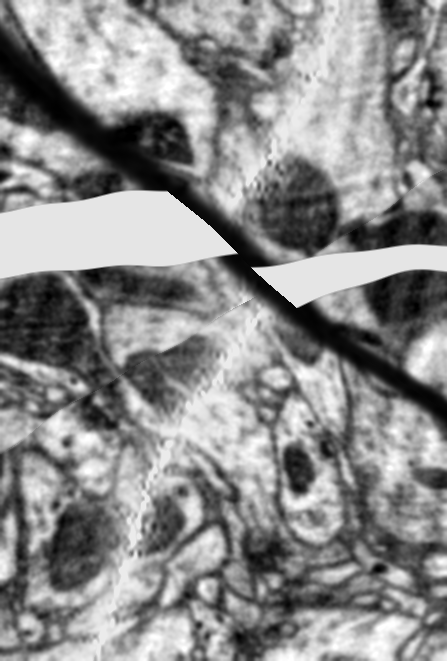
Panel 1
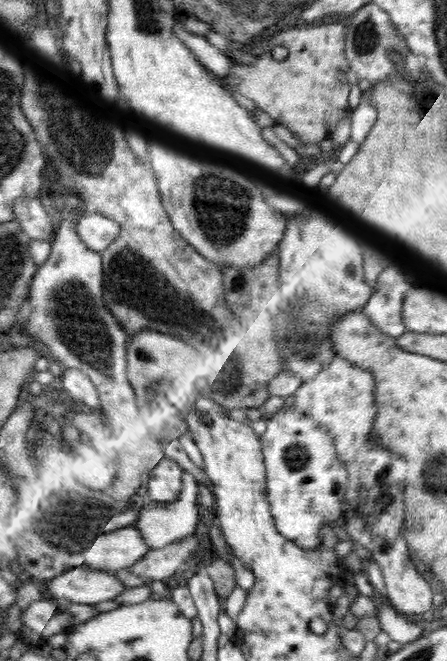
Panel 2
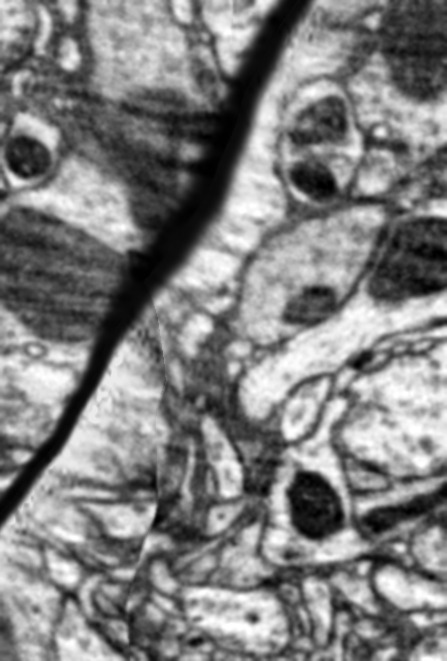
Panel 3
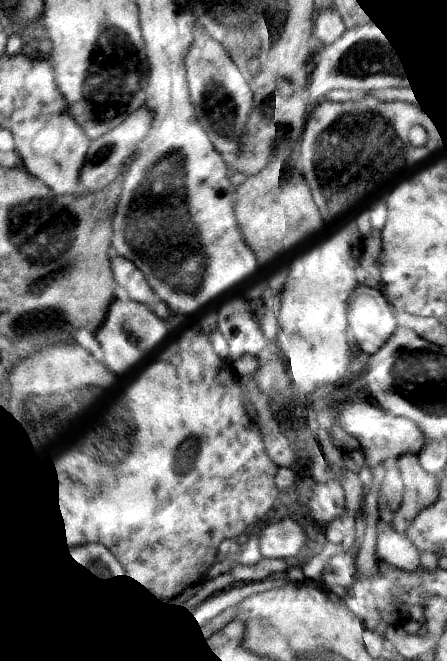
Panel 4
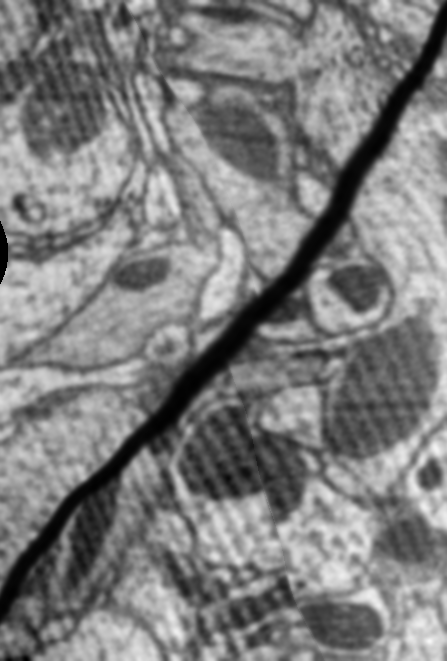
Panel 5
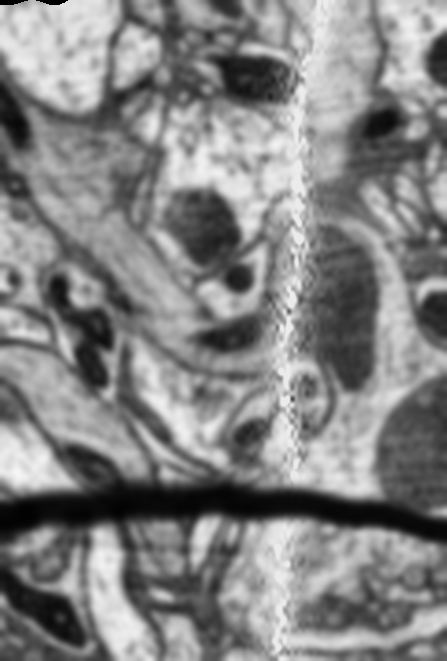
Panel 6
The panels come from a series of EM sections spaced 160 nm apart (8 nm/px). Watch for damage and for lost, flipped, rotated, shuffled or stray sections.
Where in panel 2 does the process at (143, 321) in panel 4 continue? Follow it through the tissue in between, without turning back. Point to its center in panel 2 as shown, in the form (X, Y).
(428, 311)

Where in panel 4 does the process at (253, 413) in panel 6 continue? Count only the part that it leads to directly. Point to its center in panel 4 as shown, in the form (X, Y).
(127, 277)

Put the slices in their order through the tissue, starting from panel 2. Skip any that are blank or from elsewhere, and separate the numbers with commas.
2, 1, 4, 3, 6, 5

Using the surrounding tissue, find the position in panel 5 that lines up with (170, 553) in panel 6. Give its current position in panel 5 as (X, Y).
(236, 131)

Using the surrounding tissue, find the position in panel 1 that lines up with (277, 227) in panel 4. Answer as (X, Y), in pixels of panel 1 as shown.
(156, 336)

